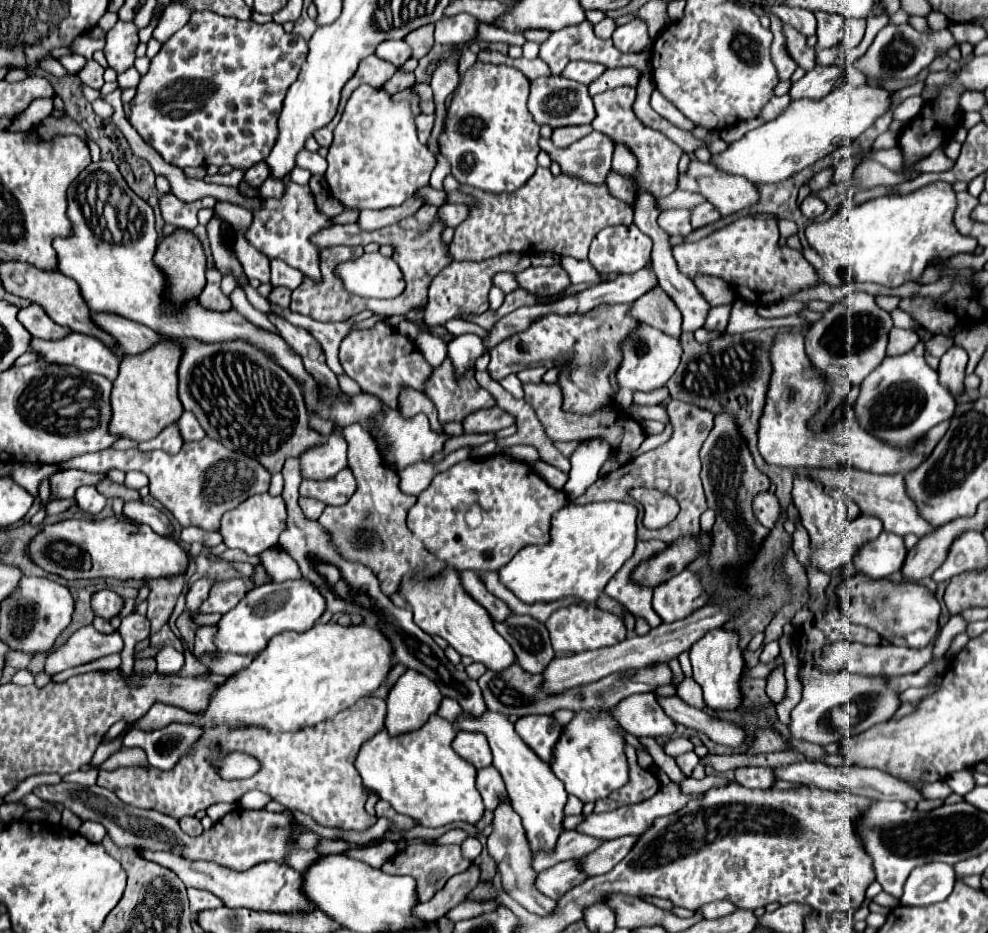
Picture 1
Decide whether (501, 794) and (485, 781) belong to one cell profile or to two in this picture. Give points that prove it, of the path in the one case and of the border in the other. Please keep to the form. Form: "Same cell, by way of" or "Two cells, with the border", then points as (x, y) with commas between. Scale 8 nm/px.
Same cell, by way of (489, 775)

